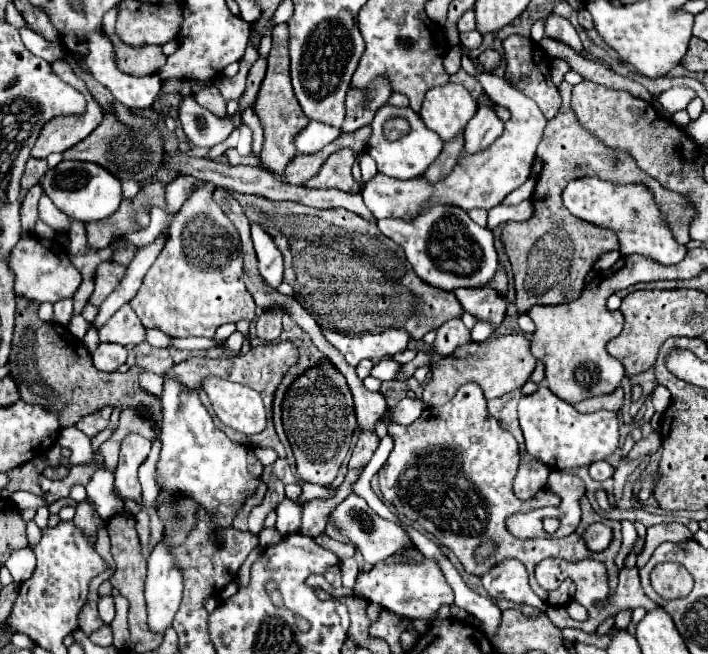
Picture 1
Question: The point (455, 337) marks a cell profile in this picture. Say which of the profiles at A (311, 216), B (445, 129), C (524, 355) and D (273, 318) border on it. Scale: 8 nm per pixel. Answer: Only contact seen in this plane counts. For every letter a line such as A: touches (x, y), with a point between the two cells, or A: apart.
A: touches (447, 320)
B: apart
C: touches (453, 352)
D: apart

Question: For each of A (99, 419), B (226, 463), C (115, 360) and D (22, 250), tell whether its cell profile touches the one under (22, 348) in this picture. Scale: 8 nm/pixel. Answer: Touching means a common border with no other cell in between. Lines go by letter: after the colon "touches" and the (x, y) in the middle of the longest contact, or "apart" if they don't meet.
A: touches (95, 411)
B: touches (162, 412)
C: touches (97, 367)
D: touches (28, 299)

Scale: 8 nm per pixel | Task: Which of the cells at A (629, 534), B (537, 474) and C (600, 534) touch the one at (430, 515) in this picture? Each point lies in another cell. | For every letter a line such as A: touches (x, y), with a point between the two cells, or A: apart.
A: touches (620, 547)
B: touches (514, 491)
C: touches (610, 539)

